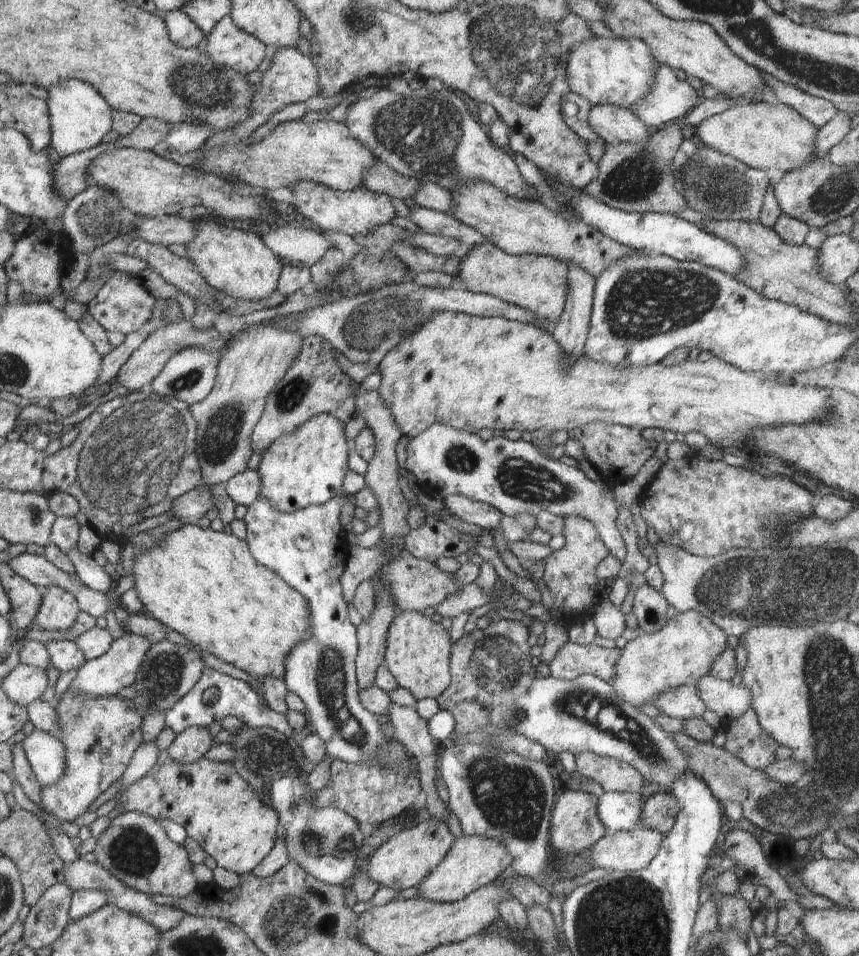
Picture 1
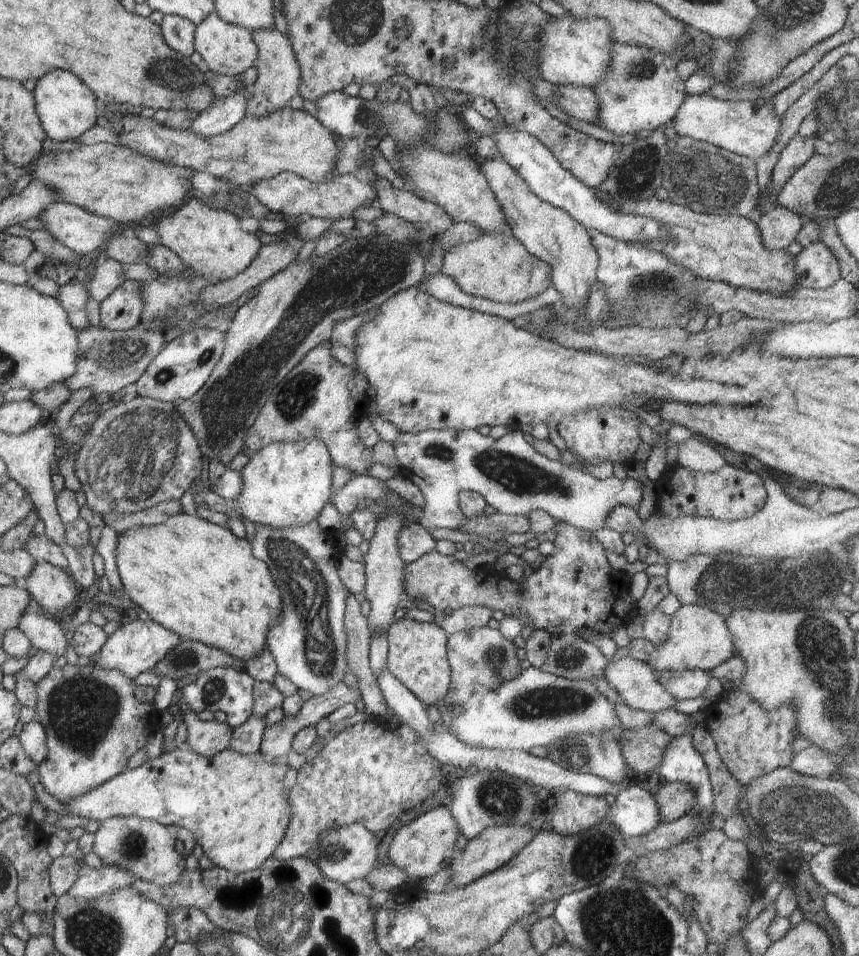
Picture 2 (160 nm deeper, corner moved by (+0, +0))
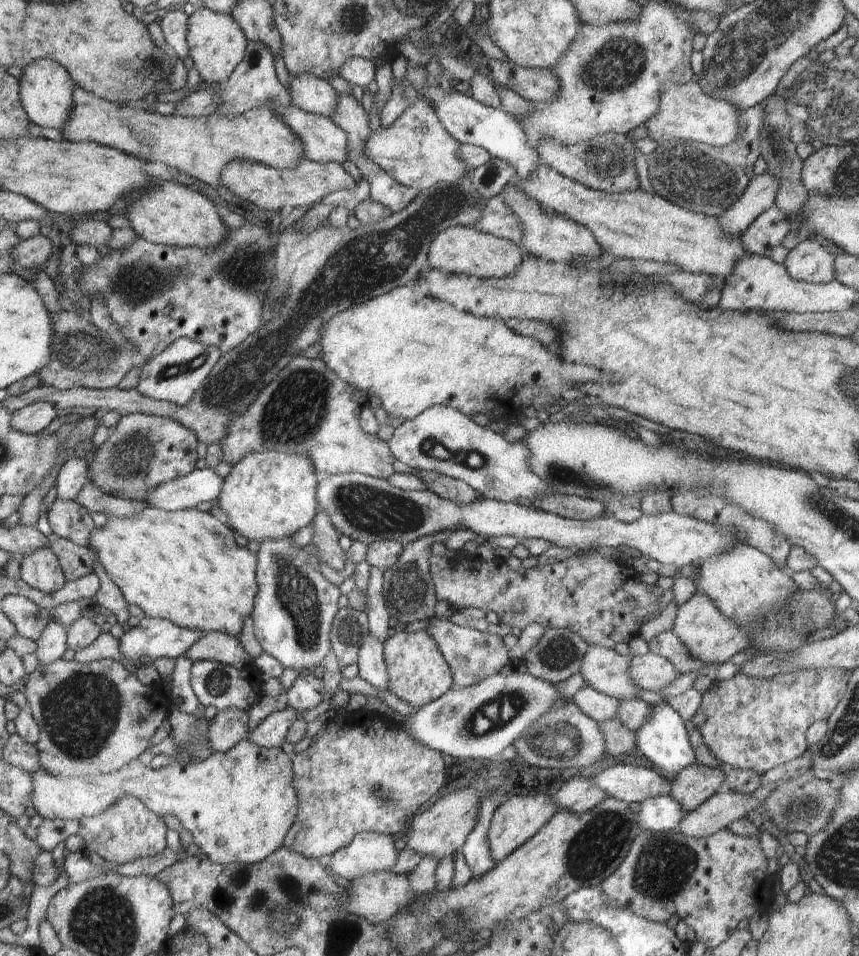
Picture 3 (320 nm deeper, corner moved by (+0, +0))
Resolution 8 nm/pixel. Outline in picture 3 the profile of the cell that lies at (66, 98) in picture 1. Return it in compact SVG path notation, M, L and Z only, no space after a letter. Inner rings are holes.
M34 60L22 70L19 99L31 122L42 128L60 130L72 108L74 87L78 86L71 74L68 74L60 64L52 60Z

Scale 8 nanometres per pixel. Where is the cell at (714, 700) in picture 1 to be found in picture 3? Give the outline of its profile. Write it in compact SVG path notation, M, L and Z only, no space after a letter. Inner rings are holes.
M650 652L633 655L627 673L634 685L654 692L670 685L679 676L669 660Z

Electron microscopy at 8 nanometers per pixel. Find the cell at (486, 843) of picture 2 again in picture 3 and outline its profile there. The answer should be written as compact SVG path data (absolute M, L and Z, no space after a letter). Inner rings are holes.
M532 793L505 797L494 811L487 834L493 861L504 860L511 852L534 836L554 816L559 807L548 794Z

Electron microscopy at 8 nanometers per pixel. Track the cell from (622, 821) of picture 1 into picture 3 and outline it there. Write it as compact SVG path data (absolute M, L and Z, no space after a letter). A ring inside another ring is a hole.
M670 795L647 798L640 804L637 824L642 823L644 831L676 831L687 812Z

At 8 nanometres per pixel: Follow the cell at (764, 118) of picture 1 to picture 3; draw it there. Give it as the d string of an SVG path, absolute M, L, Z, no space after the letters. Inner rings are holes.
M666 81L659 86L658 110L642 125L647 130L648 138L659 142L672 139L675 141L707 144L721 147L730 144L739 137L739 114L742 112L726 101L714 100L708 96L695 81L675 83Z

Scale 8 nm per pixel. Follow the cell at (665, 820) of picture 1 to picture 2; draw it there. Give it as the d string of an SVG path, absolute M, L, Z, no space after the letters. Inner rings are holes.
M667 781L655 794L662 823L681 819L695 808L697 796L693 788L682 781Z

